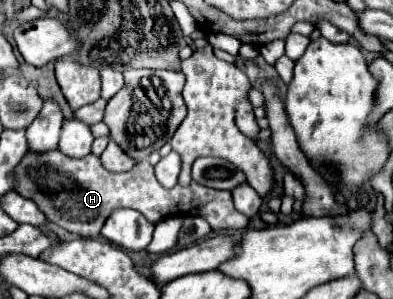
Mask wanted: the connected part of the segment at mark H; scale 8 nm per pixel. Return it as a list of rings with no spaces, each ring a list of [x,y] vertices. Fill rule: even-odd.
[[[60,150],[46,154],[26,154],[16,168],[18,192],[30,198],[46,214],[46,218],[60,228],[84,238],[96,238],[108,214],[116,208],[132,208],[142,212],[152,224],[172,216],[202,216],[212,230],[244,230],[248,218],[234,208],[232,194],[226,190],[212,190],[192,182],[188,188],[174,186],[166,190],[154,176],[154,166],[148,160],[136,162],[130,172],[112,174],[102,168],[100,158],[88,154],[86,158],[68,158]]]

